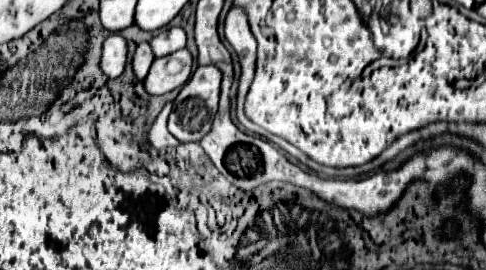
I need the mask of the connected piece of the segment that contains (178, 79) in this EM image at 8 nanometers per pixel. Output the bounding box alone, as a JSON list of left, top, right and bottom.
[143,48,193,94]

